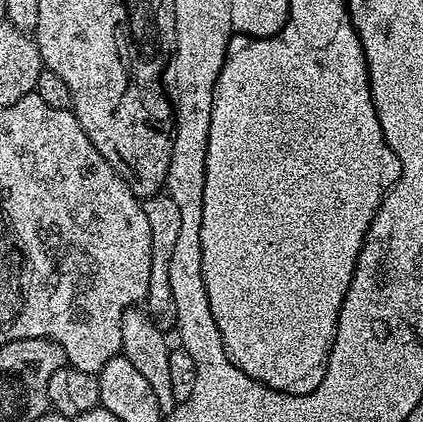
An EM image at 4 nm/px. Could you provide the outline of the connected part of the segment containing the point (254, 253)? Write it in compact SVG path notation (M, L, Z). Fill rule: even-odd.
M232 35L213 90L209 142L205 150L201 274L205 282L205 294L209 294L209 310L213 310L213 322L217 322L217 330L221 330L221 342L233 366L273 390L288 392L290 396L304 396L317 390L317 386L321 386L325 378L327 359L335 341L339 311L345 302L349 282L353 282L353 270L361 254L363 239L367 236L381 202L387 197L387 191L394 186L401 174L401 162L397 154L393 154L381 130L375 104L367 104L367 96L363 96L359 88L347 88L347 84L339 84L339 80L335 80L331 72L315 68L315 64L311 64L311 60L303 60L303 56L295 52L295 48L287 48L287 44L271 44L271 36L264 39L267 44L259 48L259 56L255 56L255 76L251 76L251 37Z

